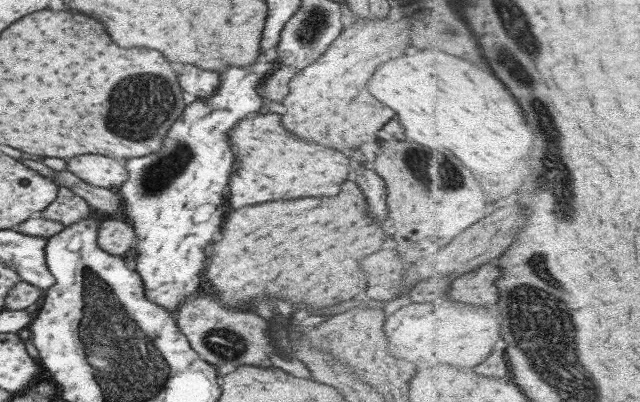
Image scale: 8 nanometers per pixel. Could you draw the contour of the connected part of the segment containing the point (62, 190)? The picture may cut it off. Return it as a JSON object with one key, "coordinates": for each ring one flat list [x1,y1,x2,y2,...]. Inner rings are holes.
{"coordinates":[[58,186,56,197,38,215,47,220,60,222,66,227,89,215,95,215,95,210,68,188]]}

